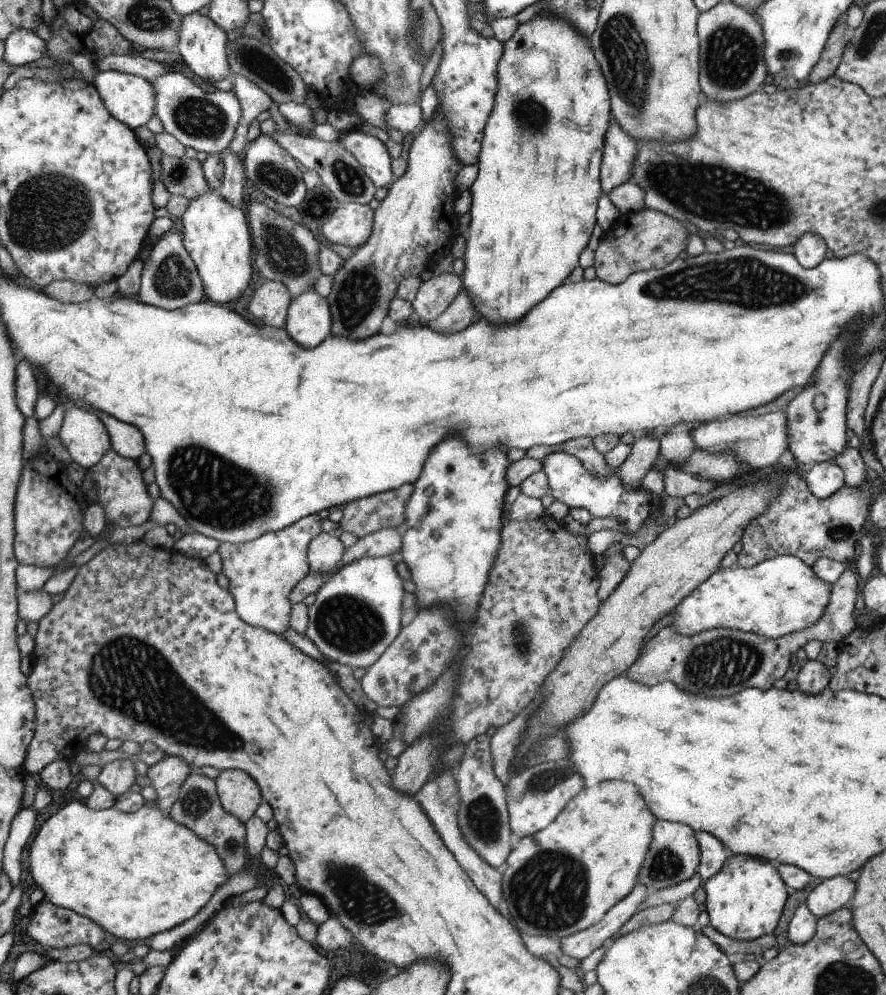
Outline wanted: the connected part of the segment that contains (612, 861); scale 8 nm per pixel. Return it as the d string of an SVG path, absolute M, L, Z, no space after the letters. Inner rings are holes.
M618 778L602 780L594 786L588 786L586 780L584 783L582 791L542 832L521 838L517 848L509 852L502 868L501 891L514 924L522 935L566 939L604 920L607 912L626 899L639 882L640 871L651 850L652 826L656 816L648 810L648 804L636 784L620 782Z

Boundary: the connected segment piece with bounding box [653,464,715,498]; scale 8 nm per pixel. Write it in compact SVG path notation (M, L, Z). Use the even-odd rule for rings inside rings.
M665 464L655 465L654 471L658 472L663 479L663 491L670 497L685 497L689 494L708 494L714 489L711 480L696 480L694 476L685 472L679 472Z

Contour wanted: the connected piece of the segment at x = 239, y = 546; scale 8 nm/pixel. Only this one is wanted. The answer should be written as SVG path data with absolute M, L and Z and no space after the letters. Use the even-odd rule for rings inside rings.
M316 513L315 515L310 515L300 519L298 522L287 526L285 529L279 531L270 531L264 533L262 536L255 538L247 543L220 543L217 552L220 554L220 558L222 560L222 571L229 580L229 591L234 594L234 598L236 599L236 604L238 605L239 615L242 617L244 621L247 621L248 624L251 624L255 627L262 627L268 629L270 632L283 634L284 630L289 626L290 622L290 602L288 602L288 596L291 596L290 590L294 588L294 586L298 586L298 584L302 583L304 577L308 575L311 570L310 565L310 544L311 540L315 539L318 535L324 533L322 529L322 524L320 524L320 520L322 518Z

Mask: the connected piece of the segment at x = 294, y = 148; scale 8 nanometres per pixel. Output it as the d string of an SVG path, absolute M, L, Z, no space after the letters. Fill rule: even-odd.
M275 130L268 135L297 159L303 169L313 168L316 170L321 176L321 184L324 184L332 192L338 202L368 205L374 198L377 186L368 178L356 158L348 153L342 144L336 141L328 142L316 138L301 137L292 131L289 134L278 134Z

